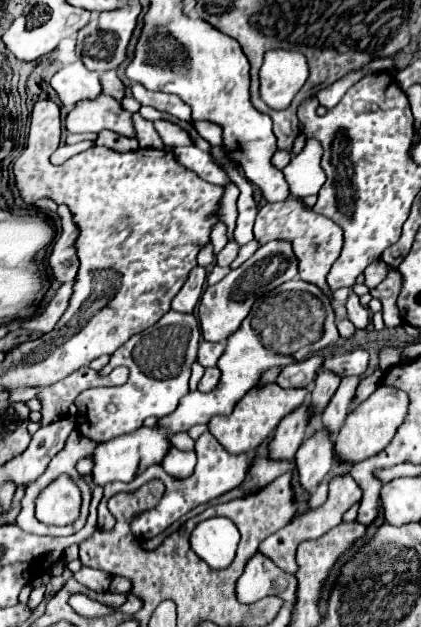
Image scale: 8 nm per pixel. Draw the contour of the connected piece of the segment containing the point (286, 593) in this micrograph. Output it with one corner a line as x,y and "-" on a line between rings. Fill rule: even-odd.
257,552
237,580
235,596
239,604
253,604
261,598
277,596
293,608
297,604
297,578
283,572
269,558

